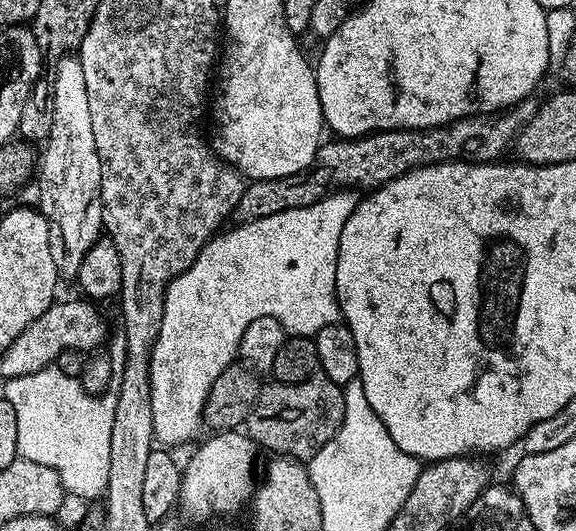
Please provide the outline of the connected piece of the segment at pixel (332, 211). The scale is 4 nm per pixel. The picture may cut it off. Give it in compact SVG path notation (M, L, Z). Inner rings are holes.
M340 189L329 193L324 199L312 203L308 207L276 211L272 215L264 215L264 219L235 224L233 226L235 229L228 230L229 228L227 228L211 237L210 242L205 245L198 258L192 263L192 267L188 267L180 276L170 281L170 286L166 288L164 319L154 349L150 353L152 423L154 424L154 440L159 446L186 445L198 432L203 432L202 412L204 411L204 403L208 399L208 391L212 391L212 383L216 383L216 379L220 379L220 371L224 371L229 365L235 364L238 345L242 342L244 331L248 329L248 323L252 323L252 319L271 317L281 323L287 334L309 338L313 338L314 334L324 327L339 324L342 312L338 306L338 296L336 295L336 259L340 247L340 231L344 231L344 223L348 223L348 215L352 215L352 211L356 211L359 200L359 194L355 190Z

